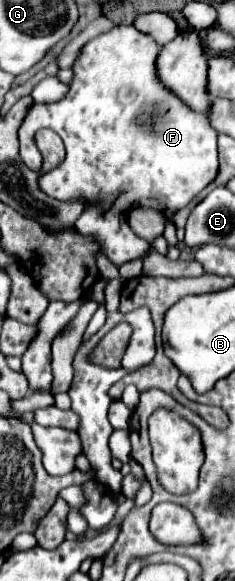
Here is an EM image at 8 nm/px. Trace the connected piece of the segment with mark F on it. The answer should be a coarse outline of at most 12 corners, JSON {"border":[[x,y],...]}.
{"border":[[133,25],[91,39],[59,103],[31,105],[55,199],[117,267],[127,213],[171,215],[217,175],[217,133],[155,81]]}

